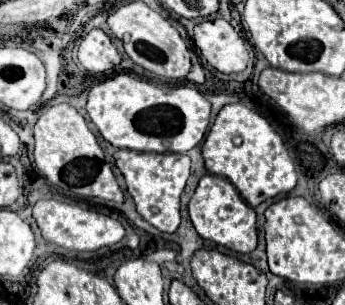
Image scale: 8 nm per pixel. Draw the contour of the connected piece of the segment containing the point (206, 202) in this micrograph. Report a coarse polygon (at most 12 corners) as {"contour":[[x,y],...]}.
{"contour":[[203,175],[189,217],[237,253],[257,245],[257,217],[219,175]]}

